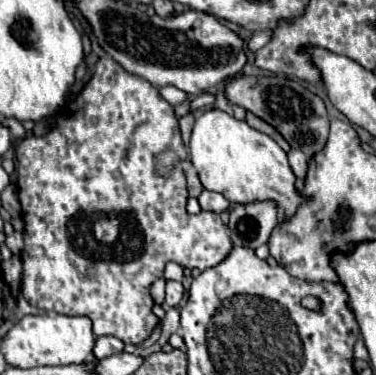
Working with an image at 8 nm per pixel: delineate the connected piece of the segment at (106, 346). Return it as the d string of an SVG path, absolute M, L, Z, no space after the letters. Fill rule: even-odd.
M97 337L97 343L95 343L95 349L93 349L93 355L97 359L105 359L113 353L121 353L125 347L125 343L117 337Z

